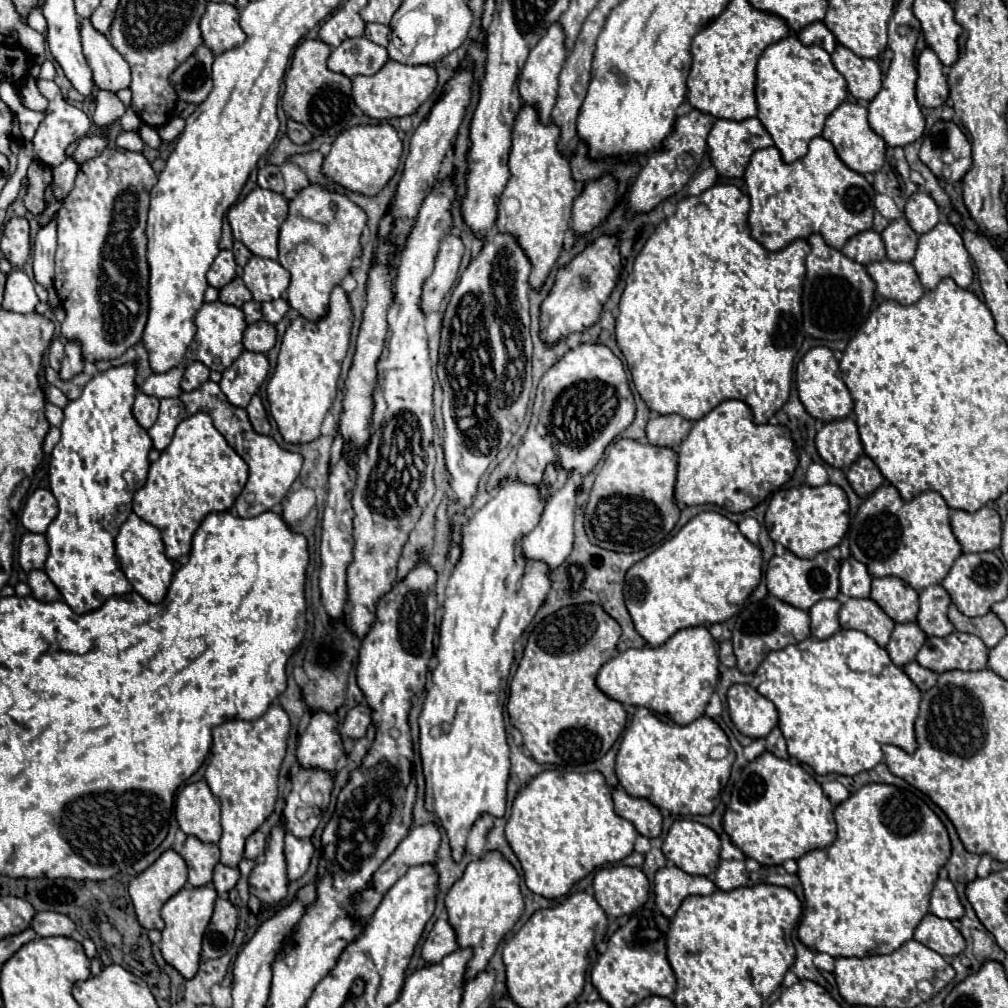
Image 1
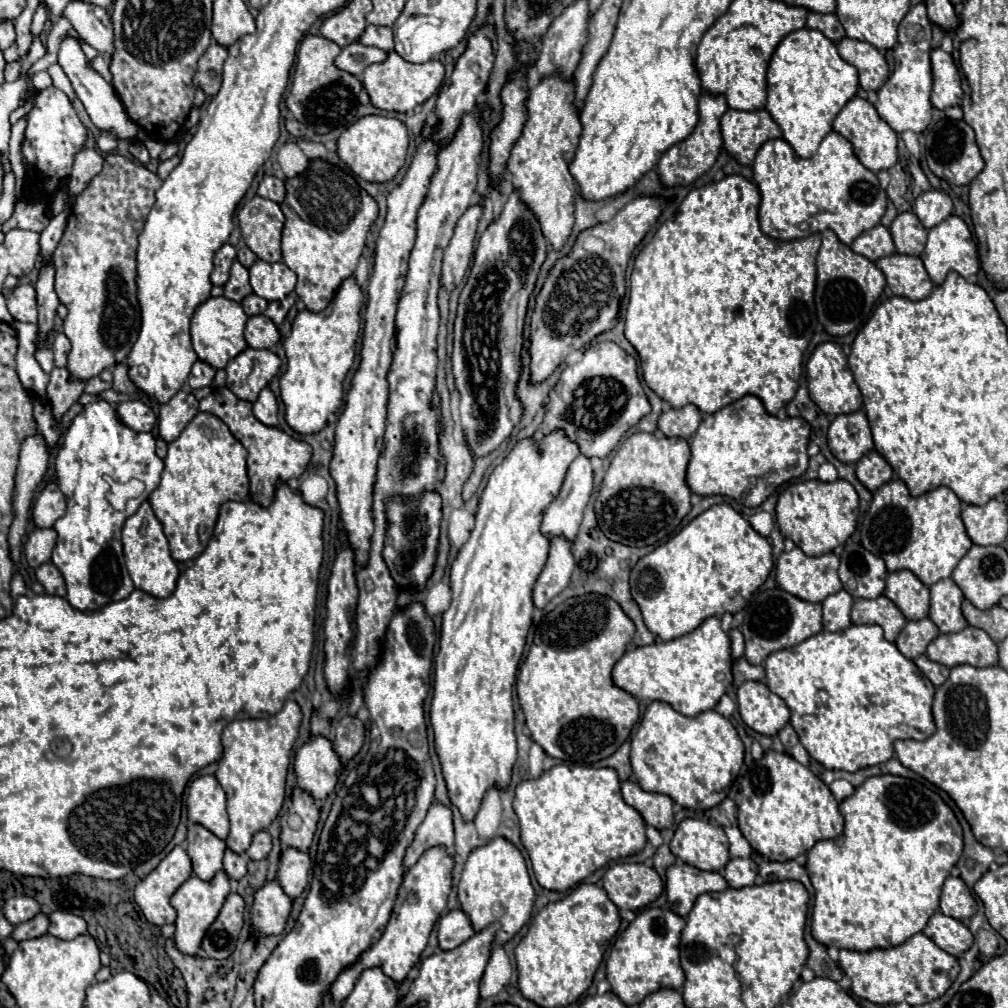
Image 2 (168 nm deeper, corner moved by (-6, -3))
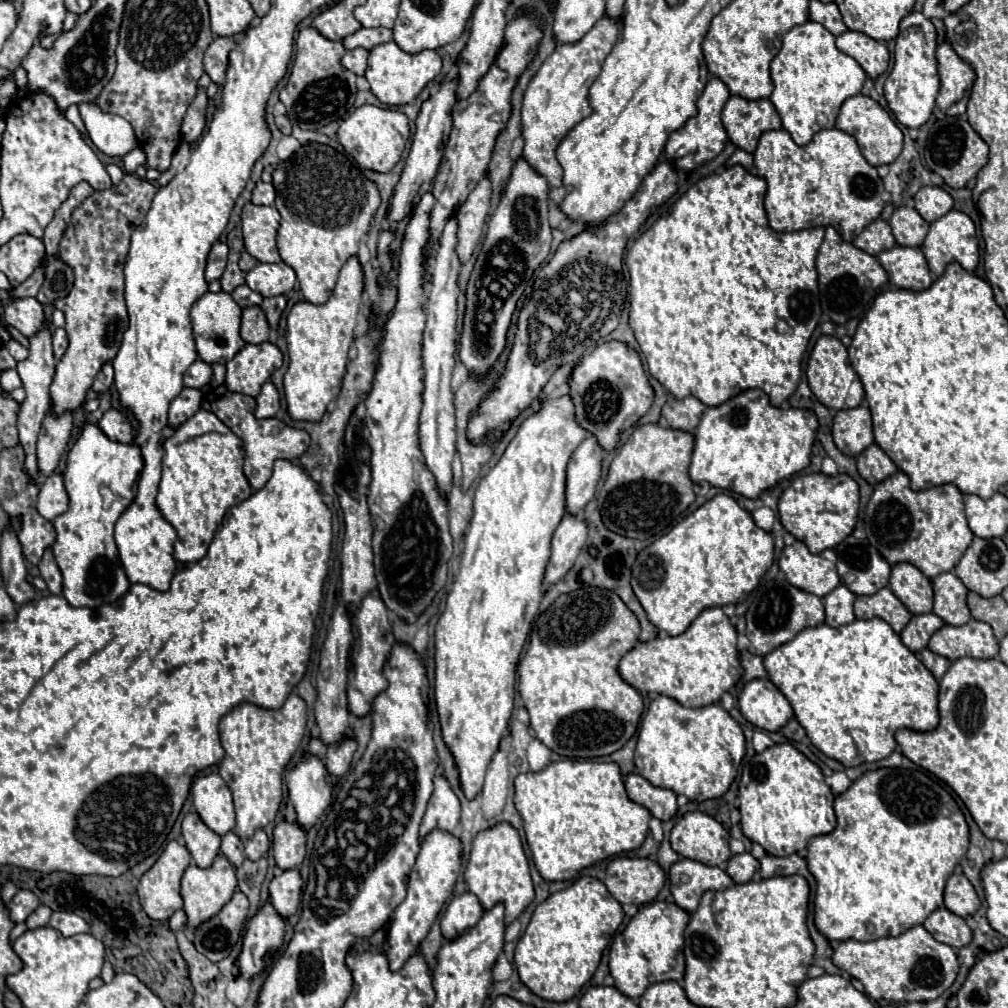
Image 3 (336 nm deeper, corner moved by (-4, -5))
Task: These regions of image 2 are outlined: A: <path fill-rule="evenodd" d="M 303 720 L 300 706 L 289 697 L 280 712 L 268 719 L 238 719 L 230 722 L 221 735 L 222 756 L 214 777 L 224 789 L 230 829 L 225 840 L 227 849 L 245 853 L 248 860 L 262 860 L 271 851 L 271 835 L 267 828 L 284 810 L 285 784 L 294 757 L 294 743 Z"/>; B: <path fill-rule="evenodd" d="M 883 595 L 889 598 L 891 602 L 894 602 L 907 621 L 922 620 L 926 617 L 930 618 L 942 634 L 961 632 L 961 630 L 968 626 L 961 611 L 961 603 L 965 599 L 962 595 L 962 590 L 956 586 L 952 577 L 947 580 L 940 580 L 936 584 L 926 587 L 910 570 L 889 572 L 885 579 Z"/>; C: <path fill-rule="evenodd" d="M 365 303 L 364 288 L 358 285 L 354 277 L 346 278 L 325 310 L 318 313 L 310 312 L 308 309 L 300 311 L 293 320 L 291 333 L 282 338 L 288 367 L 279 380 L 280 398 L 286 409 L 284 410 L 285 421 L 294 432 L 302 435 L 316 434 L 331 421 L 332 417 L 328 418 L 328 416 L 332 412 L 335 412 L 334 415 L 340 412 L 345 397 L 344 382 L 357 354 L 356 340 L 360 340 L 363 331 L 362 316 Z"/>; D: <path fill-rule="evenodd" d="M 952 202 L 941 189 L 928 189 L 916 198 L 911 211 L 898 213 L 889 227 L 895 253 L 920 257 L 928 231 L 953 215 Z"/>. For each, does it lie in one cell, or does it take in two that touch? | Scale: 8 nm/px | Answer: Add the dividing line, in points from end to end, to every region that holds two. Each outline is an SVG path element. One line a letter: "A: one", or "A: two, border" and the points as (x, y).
A: two, border (266, 830), (261, 829), (251, 838), (245, 853)
B: two, border (929, 587), (928, 602), (927, 617)
C: one
D: two, border (911, 210), (917, 219), (929, 230)

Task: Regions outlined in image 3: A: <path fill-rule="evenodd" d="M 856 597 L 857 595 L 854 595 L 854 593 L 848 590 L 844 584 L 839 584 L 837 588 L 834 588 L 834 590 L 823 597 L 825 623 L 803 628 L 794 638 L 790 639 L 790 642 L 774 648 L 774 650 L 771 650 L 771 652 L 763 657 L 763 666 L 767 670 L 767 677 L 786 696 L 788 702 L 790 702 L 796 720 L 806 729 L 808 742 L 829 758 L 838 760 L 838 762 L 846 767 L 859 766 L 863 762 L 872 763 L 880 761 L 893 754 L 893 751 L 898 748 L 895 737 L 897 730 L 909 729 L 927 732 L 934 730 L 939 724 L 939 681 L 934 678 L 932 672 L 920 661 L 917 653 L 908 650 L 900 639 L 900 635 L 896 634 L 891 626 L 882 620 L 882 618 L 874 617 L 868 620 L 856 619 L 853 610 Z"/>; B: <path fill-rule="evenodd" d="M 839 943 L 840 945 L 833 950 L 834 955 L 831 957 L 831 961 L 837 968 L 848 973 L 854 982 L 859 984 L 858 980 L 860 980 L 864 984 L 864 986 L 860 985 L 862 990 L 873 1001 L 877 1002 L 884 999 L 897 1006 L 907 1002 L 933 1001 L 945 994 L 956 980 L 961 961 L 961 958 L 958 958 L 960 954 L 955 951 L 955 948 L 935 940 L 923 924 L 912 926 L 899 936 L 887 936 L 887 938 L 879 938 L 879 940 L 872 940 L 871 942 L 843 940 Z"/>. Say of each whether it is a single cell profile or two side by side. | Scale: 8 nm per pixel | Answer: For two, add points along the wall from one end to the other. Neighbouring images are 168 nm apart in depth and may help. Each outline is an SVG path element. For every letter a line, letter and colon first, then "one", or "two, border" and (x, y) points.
A: two, border (855, 619), (839, 626), (824, 623)
B: one

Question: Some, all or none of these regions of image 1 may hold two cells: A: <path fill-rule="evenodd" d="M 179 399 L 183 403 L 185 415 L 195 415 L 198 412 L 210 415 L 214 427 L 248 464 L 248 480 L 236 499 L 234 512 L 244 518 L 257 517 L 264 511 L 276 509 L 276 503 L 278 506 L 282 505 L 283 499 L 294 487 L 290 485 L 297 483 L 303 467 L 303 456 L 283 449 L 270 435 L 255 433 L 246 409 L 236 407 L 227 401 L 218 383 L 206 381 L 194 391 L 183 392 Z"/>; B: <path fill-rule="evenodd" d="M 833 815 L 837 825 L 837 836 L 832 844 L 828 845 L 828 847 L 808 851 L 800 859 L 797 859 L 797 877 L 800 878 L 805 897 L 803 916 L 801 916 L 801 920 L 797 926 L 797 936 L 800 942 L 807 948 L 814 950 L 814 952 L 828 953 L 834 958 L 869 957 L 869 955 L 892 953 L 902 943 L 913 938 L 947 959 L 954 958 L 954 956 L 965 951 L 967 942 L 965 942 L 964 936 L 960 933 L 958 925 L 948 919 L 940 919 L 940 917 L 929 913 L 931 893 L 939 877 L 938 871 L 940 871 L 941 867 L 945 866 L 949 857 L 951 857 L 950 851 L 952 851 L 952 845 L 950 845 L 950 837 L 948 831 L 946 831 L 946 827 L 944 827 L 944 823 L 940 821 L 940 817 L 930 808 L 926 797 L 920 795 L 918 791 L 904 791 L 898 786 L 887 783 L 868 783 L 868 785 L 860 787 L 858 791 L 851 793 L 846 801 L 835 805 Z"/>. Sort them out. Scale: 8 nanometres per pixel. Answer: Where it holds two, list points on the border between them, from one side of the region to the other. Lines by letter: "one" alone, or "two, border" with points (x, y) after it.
A: one
B: two, border (928, 911), (915, 926), (913, 937)

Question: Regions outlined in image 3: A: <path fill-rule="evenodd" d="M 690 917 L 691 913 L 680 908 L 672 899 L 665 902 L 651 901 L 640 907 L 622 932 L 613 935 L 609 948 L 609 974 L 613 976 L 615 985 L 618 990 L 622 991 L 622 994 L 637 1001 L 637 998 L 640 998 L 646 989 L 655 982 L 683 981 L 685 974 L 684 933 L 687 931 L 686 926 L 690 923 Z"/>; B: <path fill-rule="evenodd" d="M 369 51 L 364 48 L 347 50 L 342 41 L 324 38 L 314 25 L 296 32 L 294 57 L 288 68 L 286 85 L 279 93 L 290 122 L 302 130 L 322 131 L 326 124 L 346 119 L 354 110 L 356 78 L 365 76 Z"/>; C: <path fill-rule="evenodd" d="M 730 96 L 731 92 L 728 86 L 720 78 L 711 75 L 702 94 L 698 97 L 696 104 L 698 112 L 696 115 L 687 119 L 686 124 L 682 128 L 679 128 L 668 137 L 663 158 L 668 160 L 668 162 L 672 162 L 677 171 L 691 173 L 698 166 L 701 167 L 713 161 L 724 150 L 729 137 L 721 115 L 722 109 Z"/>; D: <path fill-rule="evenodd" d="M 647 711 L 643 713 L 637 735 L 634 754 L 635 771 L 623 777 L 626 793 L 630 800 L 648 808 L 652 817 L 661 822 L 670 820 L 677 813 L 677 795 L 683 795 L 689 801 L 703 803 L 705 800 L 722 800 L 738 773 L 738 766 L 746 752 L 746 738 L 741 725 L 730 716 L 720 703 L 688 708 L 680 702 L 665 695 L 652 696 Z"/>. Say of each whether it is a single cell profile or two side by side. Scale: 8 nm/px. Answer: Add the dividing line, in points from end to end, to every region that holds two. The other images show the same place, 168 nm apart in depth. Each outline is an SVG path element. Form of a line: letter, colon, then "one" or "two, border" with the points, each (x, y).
A: one
B: two, border (347, 50), (341, 57), (340, 62), (357, 76)
C: one
D: two, border (636, 773), (643, 775), (654, 785), (671, 789), (676, 795)

